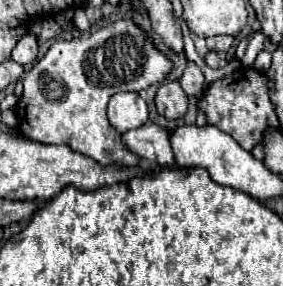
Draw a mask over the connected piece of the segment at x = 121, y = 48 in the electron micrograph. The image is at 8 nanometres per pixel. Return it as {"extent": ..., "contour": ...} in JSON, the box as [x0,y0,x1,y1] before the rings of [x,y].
{"extent":[16,16,172,168],"contour":[[[130,16],[116,20],[82,38],[78,36],[72,40],[56,40],[48,48],[44,58],[38,60],[22,80],[24,92],[20,102],[16,104],[18,128],[26,138],[34,142],[68,146],[96,160],[102,166],[120,166],[120,168],[140,166],[140,156],[130,152],[128,146],[124,146],[122,136],[110,126],[106,118],[106,104],[110,96],[114,96],[116,92],[140,92],[152,84],[166,80],[170,72],[172,72],[172,60],[154,46],[150,36],[140,26],[136,26]]]}

